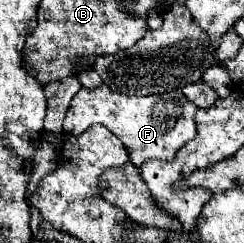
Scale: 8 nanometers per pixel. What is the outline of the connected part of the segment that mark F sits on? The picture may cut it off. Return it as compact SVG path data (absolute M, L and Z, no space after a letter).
M101 84L95 90L81 88L79 94L71 100L71 106L65 114L65 134L79 136L85 132L91 124L99 122L107 126L129 150L131 162L139 166L147 158L161 158L161 160L171 160L185 142L195 138L197 134L197 124L195 124L195 114L197 106L185 98L181 90L171 90L167 94L157 94L157 96L127 96L109 90L109 86Z

